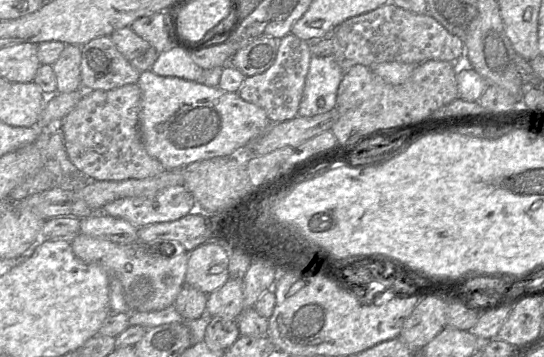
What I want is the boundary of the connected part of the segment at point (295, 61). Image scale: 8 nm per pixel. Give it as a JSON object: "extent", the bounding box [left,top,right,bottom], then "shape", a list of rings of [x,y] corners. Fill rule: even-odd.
{"extent":[237,33,311,124],"shape":[[[289,33],[280,40],[273,65],[261,74],[246,77],[237,93],[243,100],[261,107],[271,124],[293,119],[298,115],[311,58],[309,43]]]}

